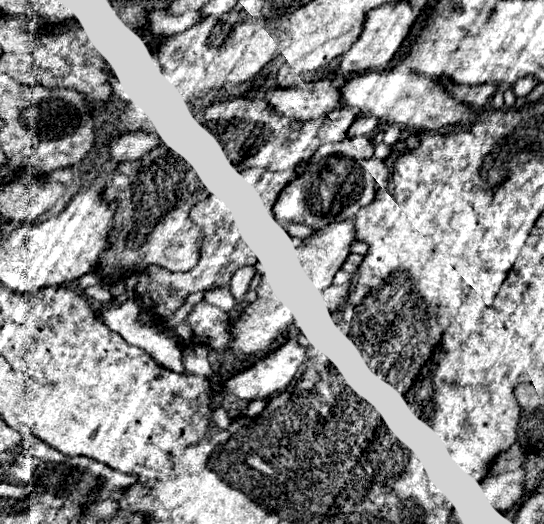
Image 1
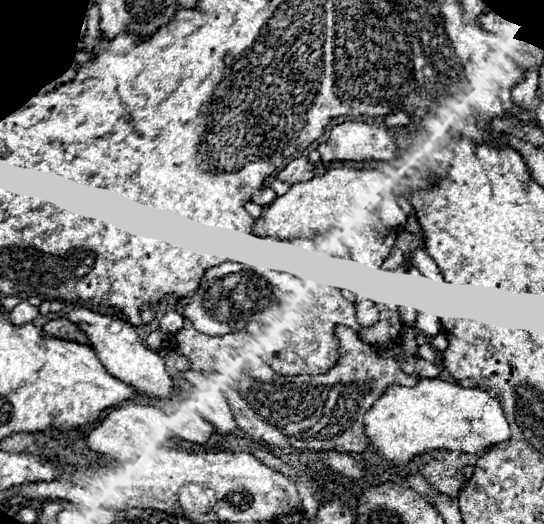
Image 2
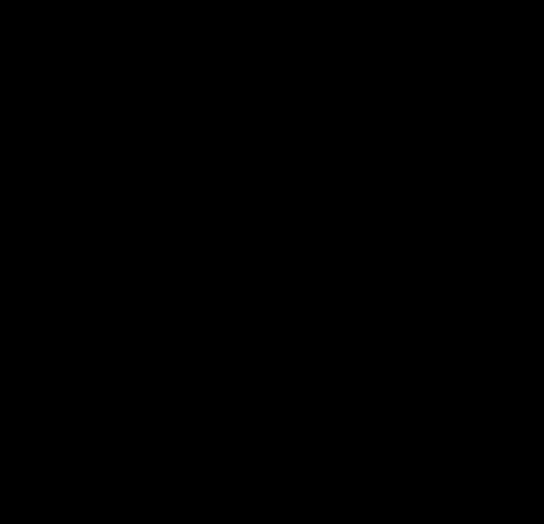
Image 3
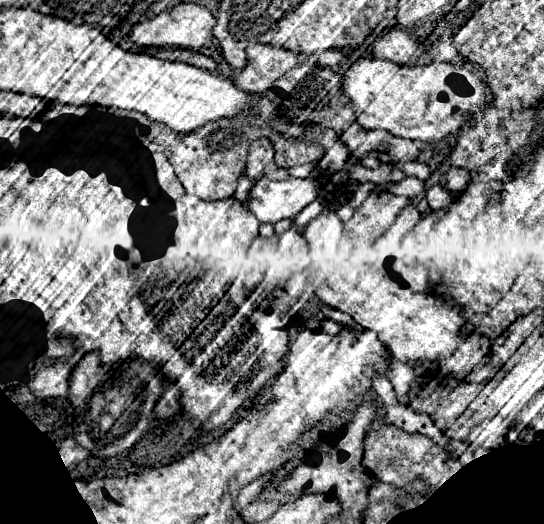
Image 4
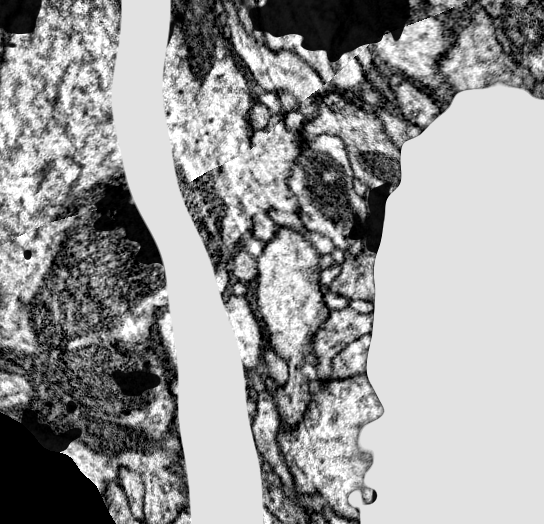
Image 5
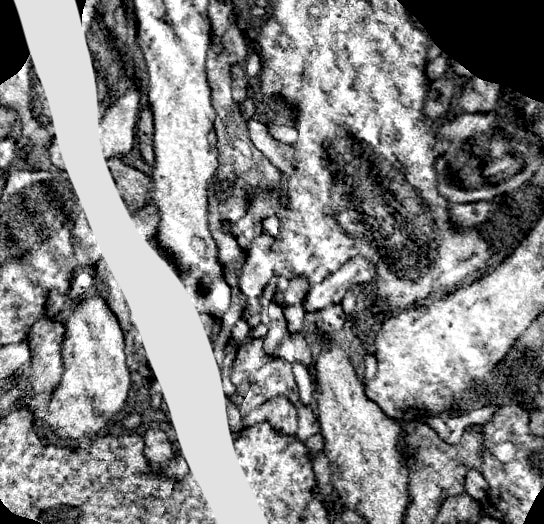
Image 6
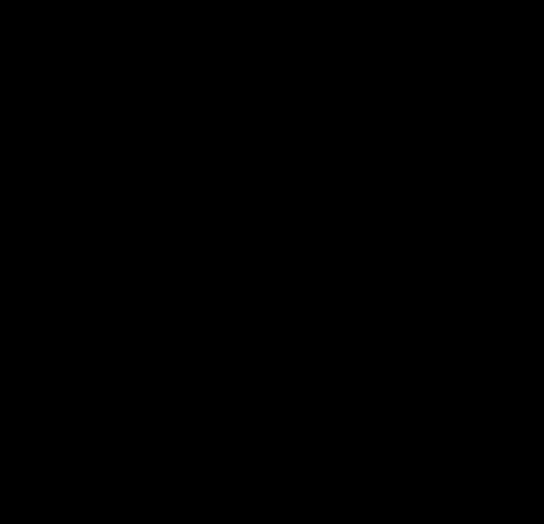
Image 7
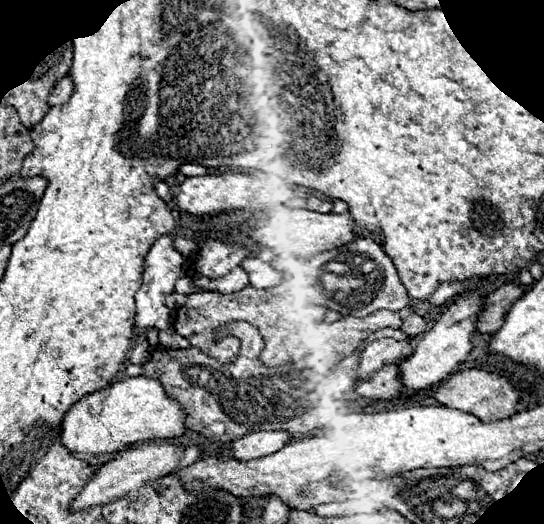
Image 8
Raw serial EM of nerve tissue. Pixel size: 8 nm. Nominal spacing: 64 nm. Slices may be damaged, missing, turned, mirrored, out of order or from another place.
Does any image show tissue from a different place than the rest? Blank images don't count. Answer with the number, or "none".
none

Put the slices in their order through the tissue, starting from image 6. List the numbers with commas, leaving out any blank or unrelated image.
6, 4, 5, 2, 1, 8

